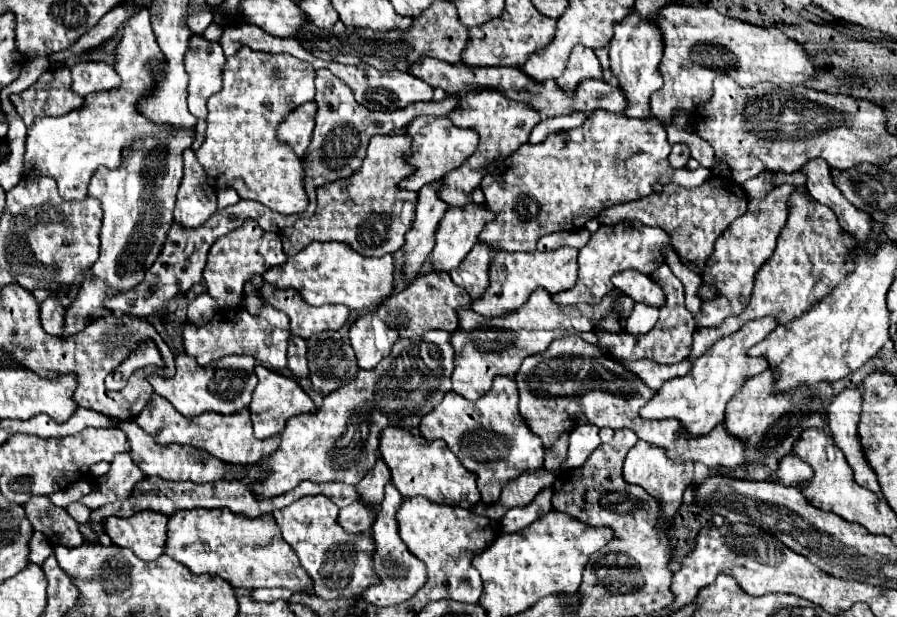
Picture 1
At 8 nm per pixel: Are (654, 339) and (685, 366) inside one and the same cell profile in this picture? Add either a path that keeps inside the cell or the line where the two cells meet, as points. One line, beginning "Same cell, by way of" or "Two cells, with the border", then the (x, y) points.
Two cells, with the border (622, 363), (626, 363), (626, 361), (651, 361), (657, 364), (669, 365), (679, 363), (687, 359)

